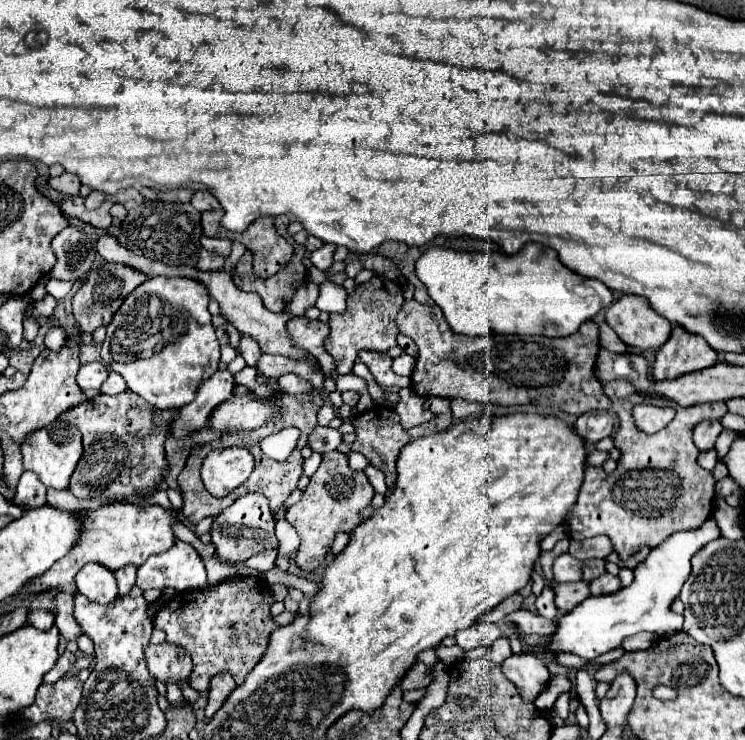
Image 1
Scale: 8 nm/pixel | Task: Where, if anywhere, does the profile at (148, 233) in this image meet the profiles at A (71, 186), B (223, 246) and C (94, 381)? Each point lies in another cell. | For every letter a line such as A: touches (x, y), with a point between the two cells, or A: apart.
A: apart
B: touches (213, 252)
C: apart

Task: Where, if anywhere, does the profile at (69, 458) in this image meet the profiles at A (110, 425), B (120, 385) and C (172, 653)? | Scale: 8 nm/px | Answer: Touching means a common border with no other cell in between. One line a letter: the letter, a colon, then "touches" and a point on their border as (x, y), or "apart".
A: touches (82, 446)
B: apart
C: apart

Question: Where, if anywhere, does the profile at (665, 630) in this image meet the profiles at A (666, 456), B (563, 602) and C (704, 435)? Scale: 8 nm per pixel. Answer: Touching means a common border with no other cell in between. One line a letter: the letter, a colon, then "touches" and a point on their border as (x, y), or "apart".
A: touches (681, 530)
B: touches (577, 604)
C: apart

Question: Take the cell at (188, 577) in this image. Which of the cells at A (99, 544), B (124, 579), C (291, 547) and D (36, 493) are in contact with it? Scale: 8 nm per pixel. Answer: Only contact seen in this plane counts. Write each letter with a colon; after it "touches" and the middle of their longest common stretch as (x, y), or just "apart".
A: touches (157, 554)
B: touches (136, 576)
C: apart
D: apart

